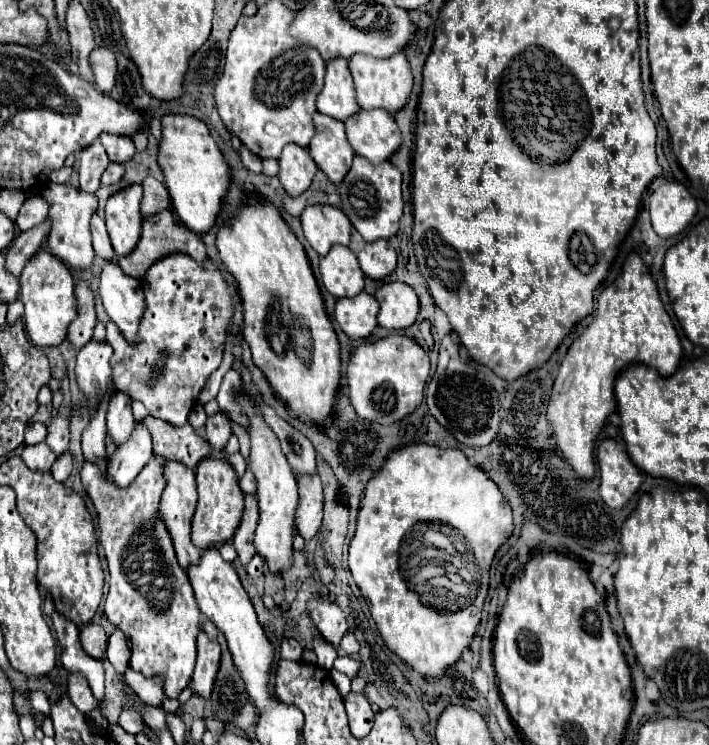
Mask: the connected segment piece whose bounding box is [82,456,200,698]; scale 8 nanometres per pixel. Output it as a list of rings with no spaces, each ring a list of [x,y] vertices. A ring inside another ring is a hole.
[[[152,456],[130,488],[114,486],[110,476],[100,476],[94,464],[84,464],[82,486],[98,512],[100,544],[110,570],[110,592],[104,602],[106,616],[128,638],[132,670],[146,678],[160,676],[166,698],[178,698],[194,672],[200,612],[186,570],[176,560],[170,536],[158,524],[158,500],[164,488],[162,460]]]

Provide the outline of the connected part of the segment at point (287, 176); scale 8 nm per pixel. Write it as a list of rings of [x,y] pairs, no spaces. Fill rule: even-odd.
[[[286,144],[286,148],[278,158],[278,164],[280,164],[280,172],[278,172],[280,184],[290,196],[300,196],[310,186],[318,170],[308,150],[298,144]]]

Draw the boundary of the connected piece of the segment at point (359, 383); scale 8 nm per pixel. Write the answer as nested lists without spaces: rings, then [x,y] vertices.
[[[394,336],[394,338],[378,338],[376,342],[364,342],[348,358],[346,380],[348,380],[350,404],[356,410],[356,414],[366,420],[374,420],[378,424],[392,424],[396,420],[402,420],[406,414],[414,412],[420,406],[428,374],[430,374],[430,358],[424,352],[424,348],[416,344],[416,340],[406,336]]]

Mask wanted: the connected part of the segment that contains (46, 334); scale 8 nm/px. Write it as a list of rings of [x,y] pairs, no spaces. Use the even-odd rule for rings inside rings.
[[[38,250],[26,260],[20,274],[20,302],[24,304],[24,326],[36,346],[56,346],[66,338],[66,328],[76,316],[74,280],[70,270],[48,250]]]

